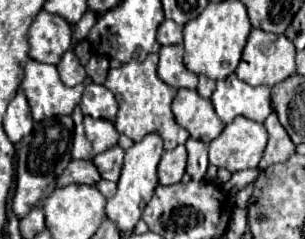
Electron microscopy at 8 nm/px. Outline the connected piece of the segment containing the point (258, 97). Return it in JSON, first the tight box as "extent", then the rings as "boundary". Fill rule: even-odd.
{"extent":[212,74,272,124],"boundary":[[[230,74],[224,80],[218,80],[218,86],[212,94],[212,104],[218,118],[228,124],[236,116],[246,116],[256,122],[264,122],[272,112],[270,106],[270,88],[268,86],[250,86],[242,82],[236,74]]]}

